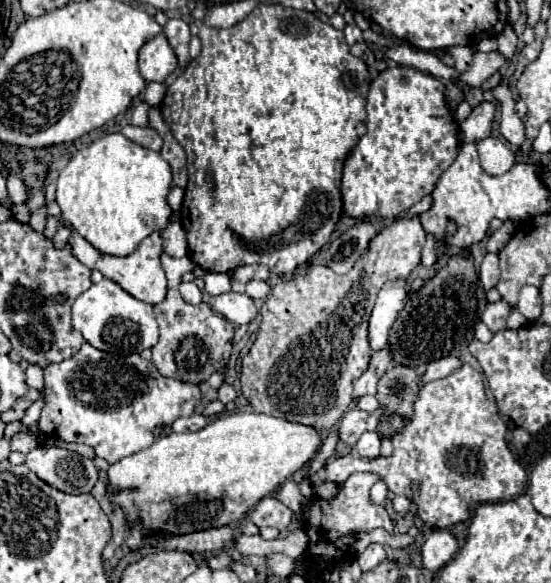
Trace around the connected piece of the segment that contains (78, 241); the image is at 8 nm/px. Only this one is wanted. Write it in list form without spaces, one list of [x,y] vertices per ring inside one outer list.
[[[71,228],[71,236],[67,240],[67,244],[71,246],[75,258],[79,262],[83,262],[87,268],[91,270],[99,270],[105,278],[113,280],[115,284],[119,284],[123,290],[127,290],[131,296],[143,300],[143,302],[149,302],[149,304],[159,304],[163,302],[165,294],[167,294],[167,278],[165,278],[165,272],[161,268],[161,262],[159,262],[159,256],[161,256],[161,234],[159,232],[153,232],[151,236],[147,236],[139,248],[125,256],[125,258],[117,258],[117,256],[111,256],[111,254],[103,254],[99,252],[93,244],[89,244],[79,232],[75,232]]]

